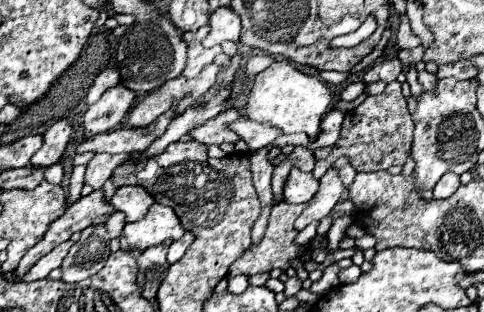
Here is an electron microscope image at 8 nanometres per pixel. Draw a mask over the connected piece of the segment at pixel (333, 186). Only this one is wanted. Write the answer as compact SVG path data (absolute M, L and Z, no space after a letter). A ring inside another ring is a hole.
M330 167L326 175L320 179L320 189L308 203L308 207L302 211L302 215L296 219L296 229L304 229L310 221L320 221L324 219L334 205L340 201L342 193L346 191L346 185L340 179L340 171Z

